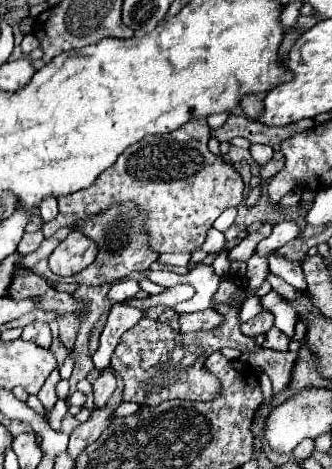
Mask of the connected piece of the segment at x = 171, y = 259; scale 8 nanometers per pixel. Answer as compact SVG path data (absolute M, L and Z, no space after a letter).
M163 253L159 254L159 263L171 266L187 266L191 259L189 253Z

